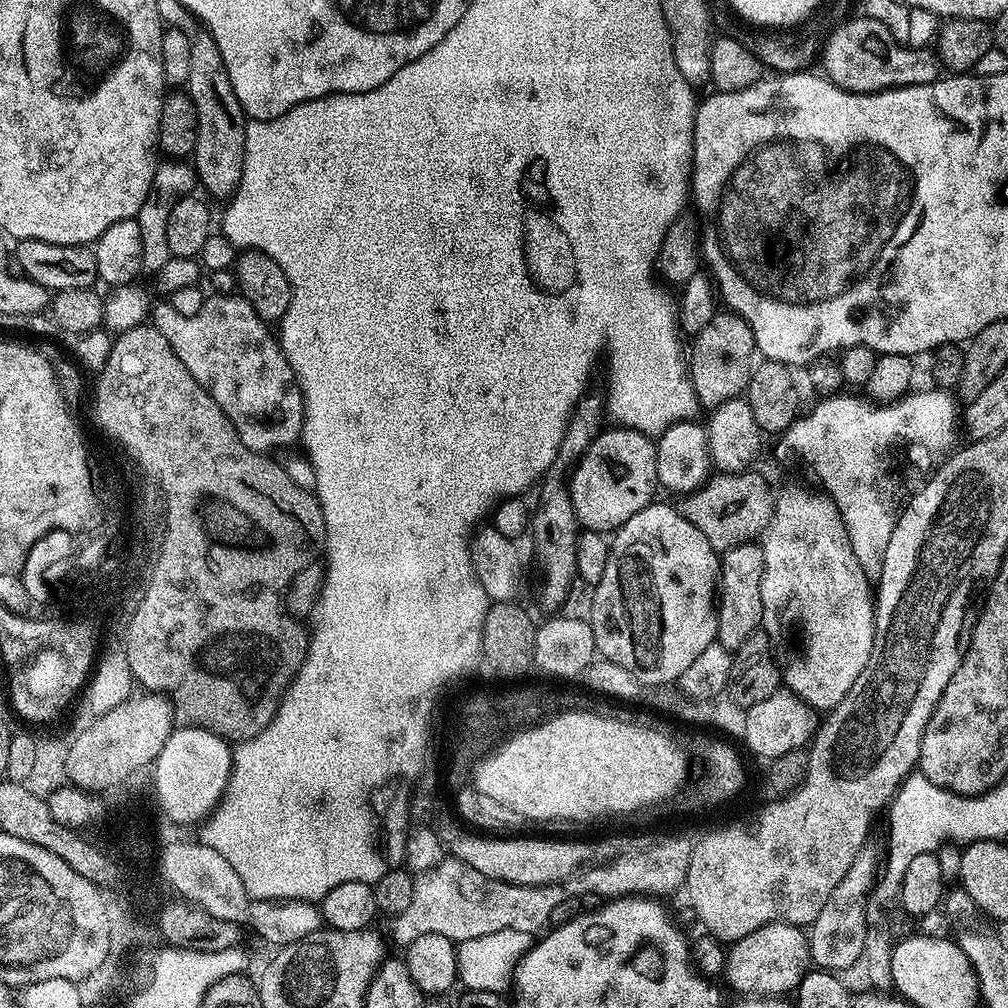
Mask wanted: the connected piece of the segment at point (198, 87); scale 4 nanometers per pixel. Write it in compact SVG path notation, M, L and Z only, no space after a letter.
M197 34L191 37L191 41L190 78L186 85L186 94L194 102L194 110L198 110L198 142L194 153L196 178L201 189L205 188L214 199L224 202L235 194L242 182L246 117L238 102L238 94L234 94L230 74L226 74L226 62L222 62L222 54L218 54L216 40L207 34Z

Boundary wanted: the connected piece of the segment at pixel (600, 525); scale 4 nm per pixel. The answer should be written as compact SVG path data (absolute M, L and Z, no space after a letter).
M623 426L605 427L598 438L587 448L576 461L570 472L570 479L566 487L576 515L577 525L581 529L601 532L603 534L615 533L621 528L638 510L642 510L647 504L653 503L655 492L658 492L656 479L656 446L653 437L637 428L625 428Z

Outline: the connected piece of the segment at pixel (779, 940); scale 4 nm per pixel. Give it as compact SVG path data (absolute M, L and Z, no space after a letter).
M779 920L773 924L762 926L758 930L754 930L754 934L746 934L746 938L735 941L735 943L727 949L724 970L722 973L723 979L728 979L729 986L732 987L734 991L741 992L739 995L744 998L780 998L785 994L795 993L796 989L799 988L800 983L802 982L802 978L808 973L808 971L810 971L810 957L808 955L809 937L807 935L804 936L804 932L805 929L803 927L797 926L796 924L784 924Z

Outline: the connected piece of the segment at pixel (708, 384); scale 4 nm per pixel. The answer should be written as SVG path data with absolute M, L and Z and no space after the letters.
M731 310L717 311L693 339L694 348L688 360L689 379L697 403L706 410L717 408L732 397L743 395L756 362L756 343L750 326Z

